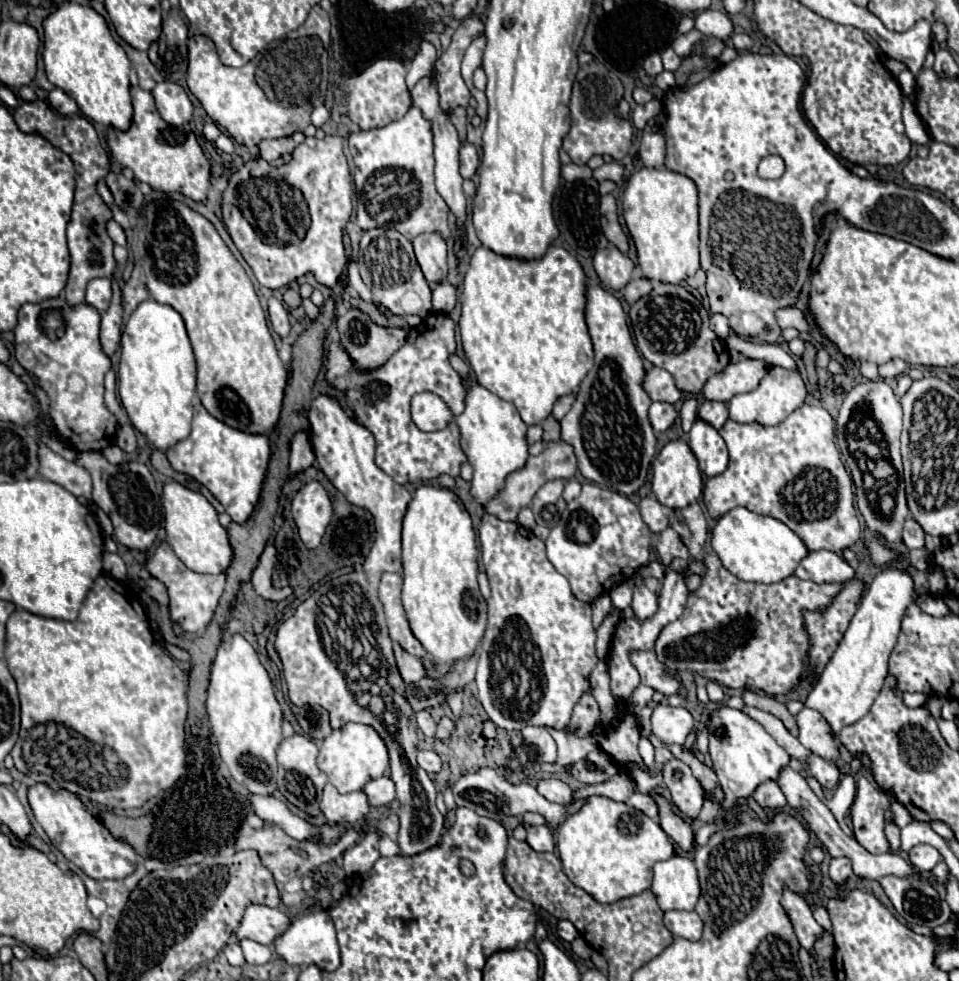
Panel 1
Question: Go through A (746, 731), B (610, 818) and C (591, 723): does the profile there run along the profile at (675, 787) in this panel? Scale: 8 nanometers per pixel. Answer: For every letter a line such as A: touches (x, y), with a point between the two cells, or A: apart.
A: touches (722, 791)
B: apart
C: apart

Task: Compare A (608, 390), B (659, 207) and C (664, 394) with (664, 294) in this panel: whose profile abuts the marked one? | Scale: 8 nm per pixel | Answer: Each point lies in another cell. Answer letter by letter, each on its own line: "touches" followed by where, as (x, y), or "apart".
A: touches (633, 337)
B: touches (668, 283)
C: touches (668, 373)

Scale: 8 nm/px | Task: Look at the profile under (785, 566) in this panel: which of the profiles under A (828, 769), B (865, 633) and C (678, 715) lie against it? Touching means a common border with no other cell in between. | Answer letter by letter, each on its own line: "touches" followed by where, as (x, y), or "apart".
A: apart
B: apart
C: apart

